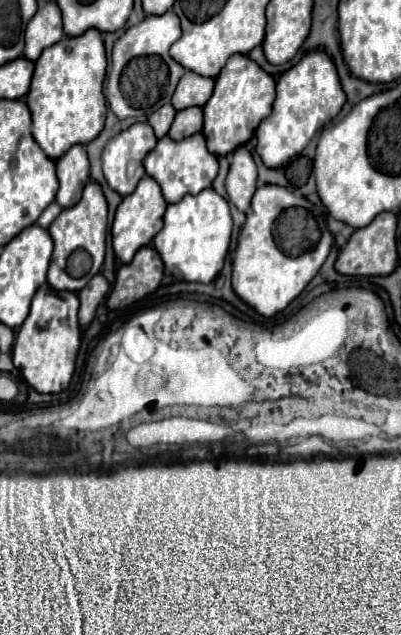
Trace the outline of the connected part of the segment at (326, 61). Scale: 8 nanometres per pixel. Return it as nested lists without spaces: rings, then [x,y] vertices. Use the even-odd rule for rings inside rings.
[[[313,50],[305,54],[299,64],[287,70],[277,82],[277,98],[273,112],[257,128],[257,154],[267,168],[283,168],[293,156],[301,154],[315,132],[333,120],[341,106],[345,104],[345,92],[339,84],[339,76],[333,60],[323,50]]]

